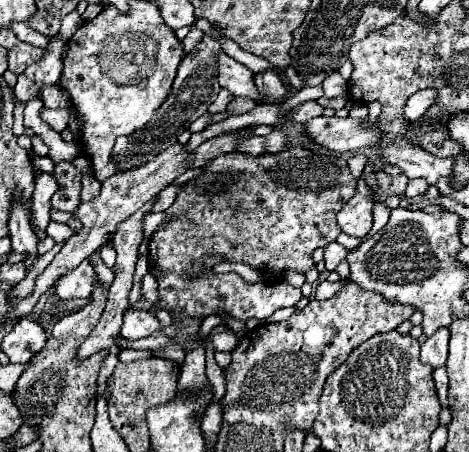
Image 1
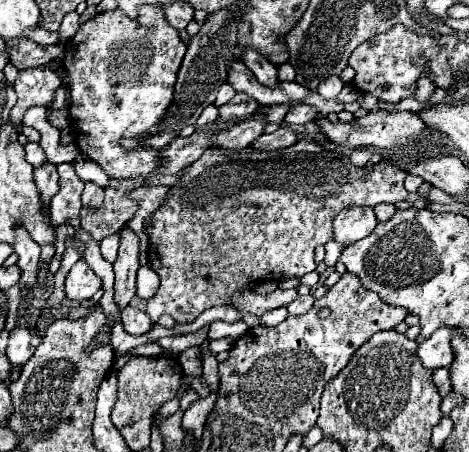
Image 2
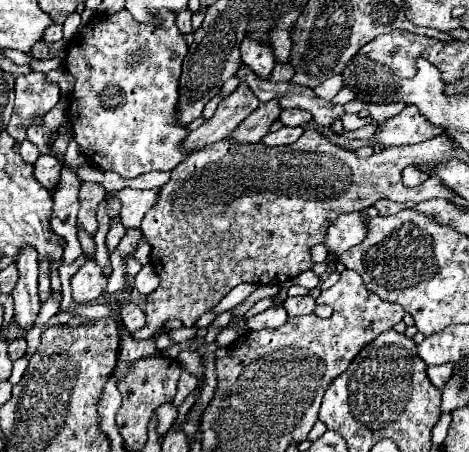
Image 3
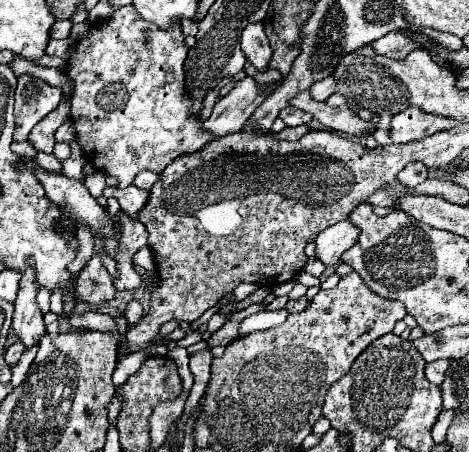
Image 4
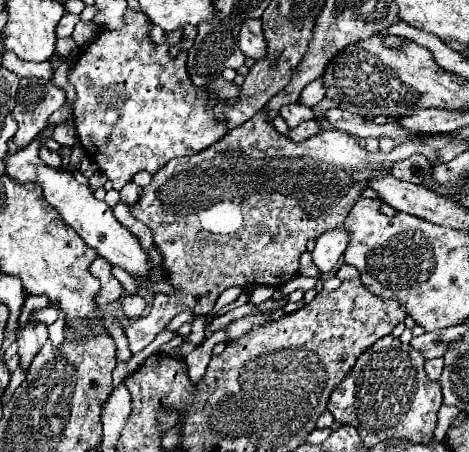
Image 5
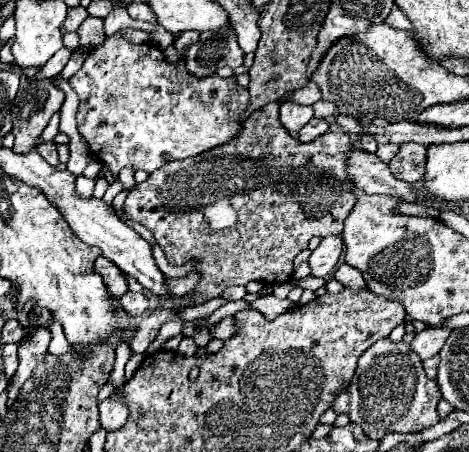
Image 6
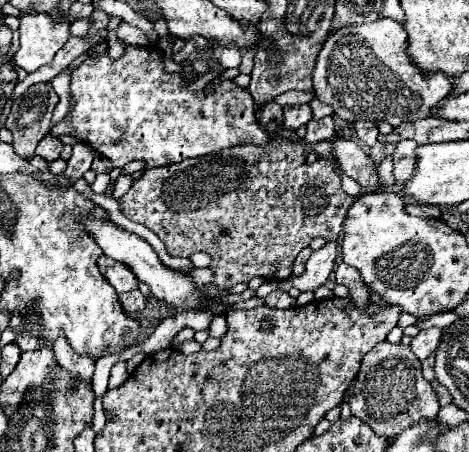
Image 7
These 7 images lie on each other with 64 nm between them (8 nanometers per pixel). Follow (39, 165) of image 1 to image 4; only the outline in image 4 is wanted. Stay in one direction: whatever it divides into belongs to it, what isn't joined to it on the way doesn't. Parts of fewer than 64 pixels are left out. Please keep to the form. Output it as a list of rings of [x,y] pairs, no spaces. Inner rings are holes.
[[[29,141],[13,142],[11,144],[11,150],[19,156],[26,156],[26,158],[35,158],[37,154],[37,150]]]

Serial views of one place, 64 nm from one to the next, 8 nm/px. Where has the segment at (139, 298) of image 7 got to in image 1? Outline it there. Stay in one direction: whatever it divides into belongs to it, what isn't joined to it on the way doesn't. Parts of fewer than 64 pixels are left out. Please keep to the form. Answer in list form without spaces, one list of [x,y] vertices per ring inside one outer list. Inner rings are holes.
[[[128,308],[124,312],[124,324],[120,334],[128,340],[138,340],[138,338],[146,338],[152,332],[156,332],[160,328],[160,322],[156,316],[152,316],[150,312],[142,312],[142,310],[134,310]]]

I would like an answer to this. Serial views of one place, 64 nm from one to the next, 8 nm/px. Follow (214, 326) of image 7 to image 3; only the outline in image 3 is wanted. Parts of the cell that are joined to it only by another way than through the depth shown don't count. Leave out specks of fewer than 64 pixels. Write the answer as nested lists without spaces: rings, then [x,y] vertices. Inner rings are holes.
[[[280,306],[280,308],[268,308],[252,318],[246,320],[246,326],[244,326],[244,332],[248,330],[264,330],[264,328],[276,328],[276,326],[282,326],[284,322],[288,320],[288,314],[286,310]]]

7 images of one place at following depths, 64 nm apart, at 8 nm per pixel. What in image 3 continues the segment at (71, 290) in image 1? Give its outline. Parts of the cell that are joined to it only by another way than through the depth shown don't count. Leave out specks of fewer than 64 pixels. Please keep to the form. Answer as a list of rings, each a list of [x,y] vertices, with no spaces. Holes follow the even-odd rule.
[[[94,260],[86,262],[72,278],[74,302],[78,302],[78,304],[96,302],[104,294],[106,284],[108,284],[108,278],[104,276],[102,268]]]

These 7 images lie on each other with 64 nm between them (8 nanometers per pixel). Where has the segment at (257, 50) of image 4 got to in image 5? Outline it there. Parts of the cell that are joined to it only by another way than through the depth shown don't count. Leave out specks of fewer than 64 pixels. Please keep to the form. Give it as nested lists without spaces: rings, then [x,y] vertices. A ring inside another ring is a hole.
[[[246,18],[246,20],[242,22],[238,42],[240,42],[240,50],[242,50],[248,58],[260,60],[260,56],[264,56],[264,36],[262,36],[260,20],[256,20],[256,18]]]

